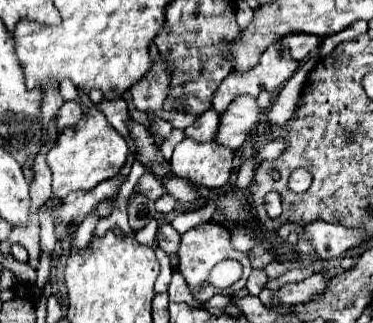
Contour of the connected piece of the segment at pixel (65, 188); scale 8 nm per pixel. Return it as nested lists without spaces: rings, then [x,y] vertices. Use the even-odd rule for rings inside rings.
[[[89,109],[89,113],[75,125],[59,135],[55,145],[47,151],[45,159],[51,169],[51,185],[55,201],[63,201],[71,191],[91,191],[101,181],[115,177],[125,165],[127,143],[125,139],[107,123],[101,111]]]

